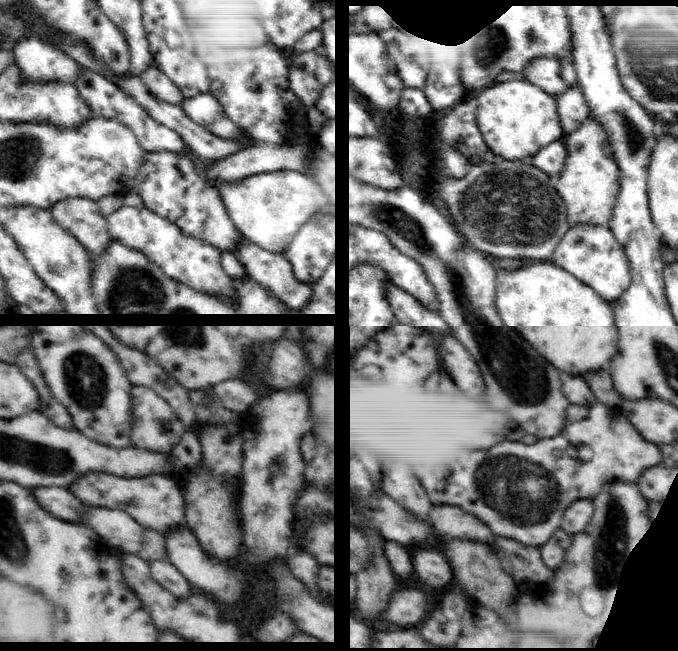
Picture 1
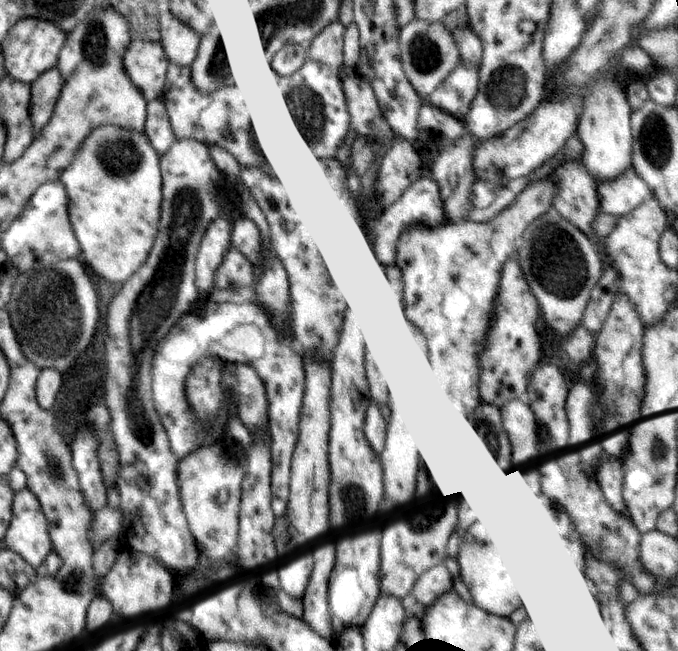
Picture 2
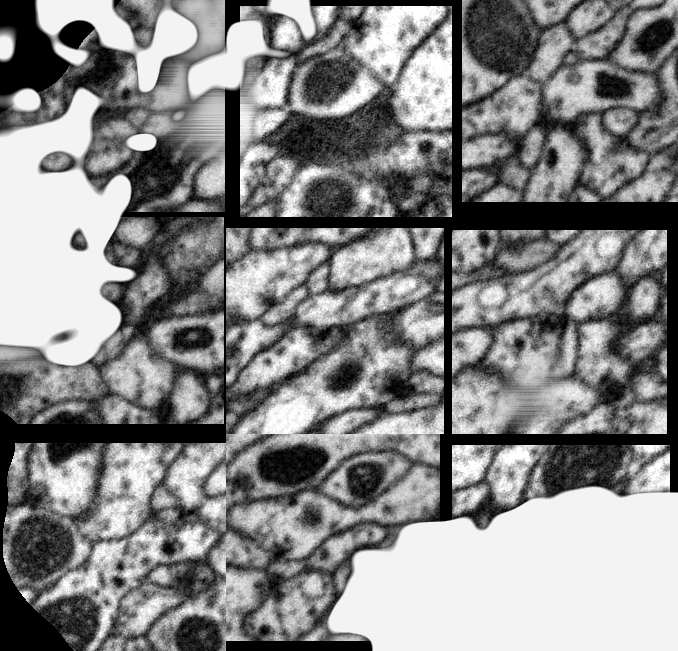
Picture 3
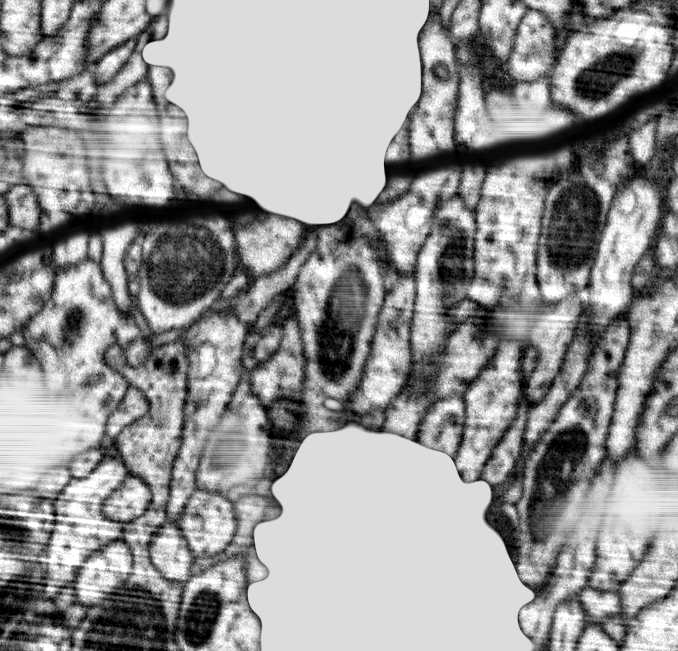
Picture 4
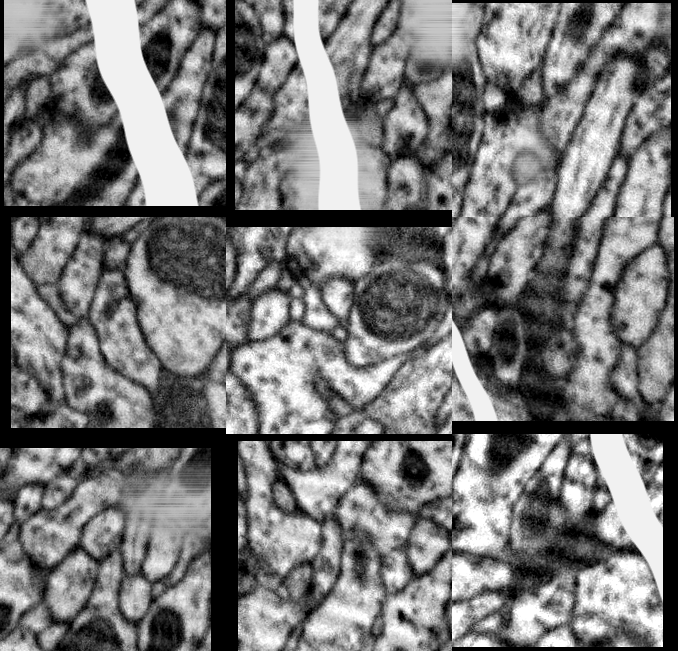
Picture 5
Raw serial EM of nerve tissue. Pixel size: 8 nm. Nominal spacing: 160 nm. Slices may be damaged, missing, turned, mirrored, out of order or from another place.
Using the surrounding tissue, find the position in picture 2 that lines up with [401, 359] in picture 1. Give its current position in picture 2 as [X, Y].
[252, 315]

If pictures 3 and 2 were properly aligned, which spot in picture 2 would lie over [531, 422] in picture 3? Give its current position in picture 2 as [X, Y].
[487, 265]

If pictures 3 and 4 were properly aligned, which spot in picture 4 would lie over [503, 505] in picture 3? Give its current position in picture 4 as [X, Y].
[548, 340]

